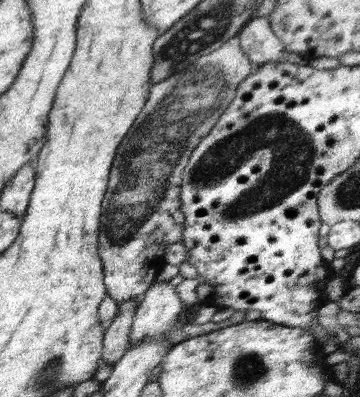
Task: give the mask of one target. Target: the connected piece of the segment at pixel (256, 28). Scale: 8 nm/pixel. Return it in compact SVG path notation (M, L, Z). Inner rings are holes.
M257 16L243 28L237 37L242 50L258 66L280 61L296 63L301 60L296 53L292 53L292 55L284 53L286 51L284 43L275 35L268 17Z

